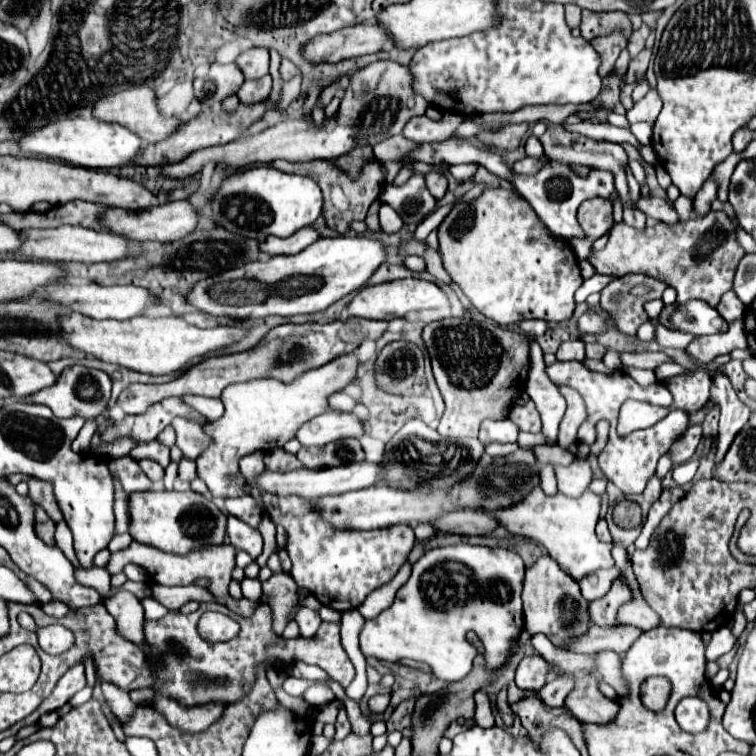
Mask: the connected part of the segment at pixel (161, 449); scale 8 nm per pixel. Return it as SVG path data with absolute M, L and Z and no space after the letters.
M154 439L154 441L148 441L148 443L144 443L144 445L140 443L136 449L130 451L130 455L136 457L136 459L144 459L144 457L154 459L154 461L158 461L162 467L168 467L168 463L170 463L170 449L168 449L166 445L162 445L162 443L158 443L156 439Z

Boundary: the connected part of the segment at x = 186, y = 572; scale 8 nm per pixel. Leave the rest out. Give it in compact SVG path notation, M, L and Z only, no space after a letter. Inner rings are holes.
M132 541L126 549L122 551L116 551L112 553L108 565L106 565L106 571L110 575L116 575L120 573L128 563L134 563L134 565L140 565L142 569L146 569L146 573L150 575L152 581L160 583L160 585L194 585L198 579L206 579L208 585L206 589L216 597L218 603L226 605L230 611L234 611L236 615L240 617L252 617L252 613L256 611L258 603L254 601L248 601L248 599L232 599L228 595L228 585L230 585L230 575L232 575L232 569L234 569L234 555L236 555L236 549L230 545L230 543L222 543L222 545L204 545L202 549L194 549L186 555L176 555L176 553L166 553L158 547L152 547L152 545L144 545L144 543L138 543L138 541Z

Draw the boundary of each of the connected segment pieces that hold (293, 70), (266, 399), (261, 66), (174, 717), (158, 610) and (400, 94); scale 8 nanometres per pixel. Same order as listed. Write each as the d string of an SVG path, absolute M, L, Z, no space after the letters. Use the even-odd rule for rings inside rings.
M282 59L282 65L280 65L280 75L282 75L282 79L284 79L284 81L290 81L292 77L300 75L300 69L298 69L292 61Z
M350 353L300 375L292 383L282 383L276 379L256 379L228 385L222 393L226 395L226 413L218 421L212 421L204 427L204 431L212 437L212 445L196 459L198 477L208 485L214 497L238 497L238 493L242 493L240 481L228 481L226 475L240 477L240 457L252 451L272 451L294 439L304 421L310 421L312 417L322 415L330 409L328 397L350 385L356 379L356 369L358 359L354 353Z
M248 49L236 59L236 65L240 67L246 79L260 79L268 75L270 53L268 49Z
M164 697L164 701L154 703L156 709L168 717L168 723L176 729L182 729L186 733L198 733L198 731L206 731L212 723L214 717L222 715L224 705L222 703L210 703L210 705L200 705L200 707L178 707L180 703L176 703L174 699Z
M144 597L144 599L140 599L140 603L142 603L142 607L144 607L144 613L146 613L146 619L160 619L160 617L164 617L166 613L168 613L168 609L164 607L164 605L160 605L156 599L152 599L152 597Z
M376 61L356 71L350 77L340 109L336 111L334 117L324 117L322 127L314 123L312 115L298 113L258 135L244 137L244 139L226 143L222 147L218 145L218 147L196 151L184 161L168 165L164 173L176 179L182 179L186 175L198 173L200 167L206 165L206 161L226 163L230 167L246 167L246 165L268 165L274 159L284 159L284 161L336 159L340 155L346 155L354 147L362 147L362 145L374 147L376 143L402 133L402 127L410 117L424 115L424 111L428 109L428 103L424 103L424 99L414 93L410 77L412 75L408 73L408 67L400 63Z

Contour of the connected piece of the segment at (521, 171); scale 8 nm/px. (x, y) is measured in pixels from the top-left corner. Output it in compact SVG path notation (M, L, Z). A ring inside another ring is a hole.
M524 157L524 159L520 159L520 161L514 163L512 171L514 171L516 175L534 175L534 173L538 173L542 167L544 167L544 161L542 161L542 159Z

